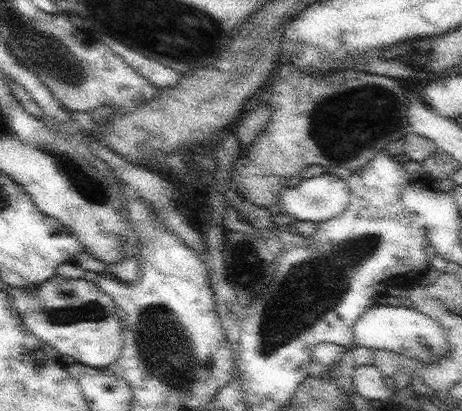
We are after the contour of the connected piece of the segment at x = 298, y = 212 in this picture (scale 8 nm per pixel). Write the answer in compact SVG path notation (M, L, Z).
M326 172L324 174L301 179L298 186L292 186L280 193L278 204L283 212L294 216L297 220L311 220L312 222L325 221L334 218L344 212L349 205L349 184L348 181L336 174Z

